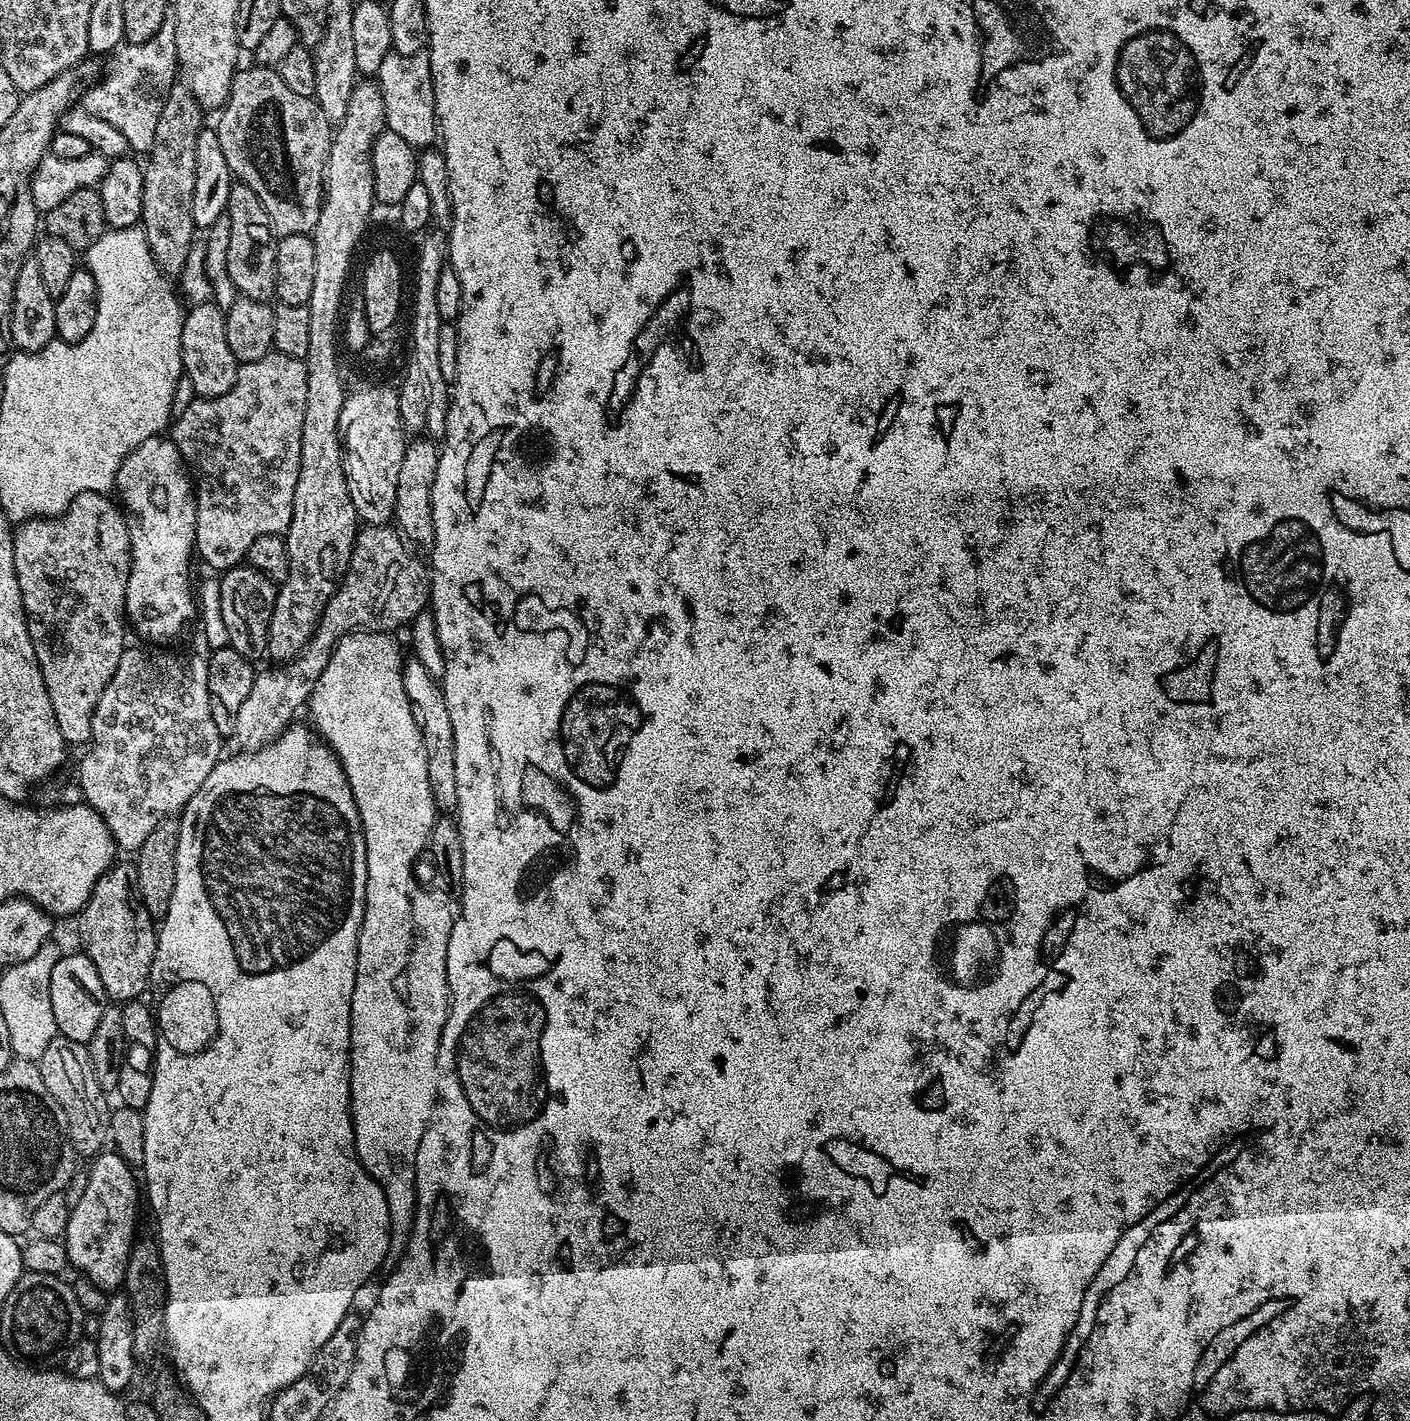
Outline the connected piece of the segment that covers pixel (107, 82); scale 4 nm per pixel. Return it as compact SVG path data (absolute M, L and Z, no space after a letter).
M170 11L162 18L162 27L158 34L150 38L150 42L141 44L125 43L116 49L111 57L112 69L101 75L96 83L89 87L82 97L82 106L94 118L102 118L102 122L110 122L126 138L129 149L136 154L147 154L154 146L154 129L158 126L158 114L162 114L164 100L168 91L178 76L178 61L176 59L176 43L174 42L174 14Z

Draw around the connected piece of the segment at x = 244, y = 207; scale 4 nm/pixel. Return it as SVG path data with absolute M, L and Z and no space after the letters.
M239 182L233 183L228 199L227 216L230 218L230 250L226 250L226 270L230 270L230 282L234 282L237 293L251 300L271 301L276 295L276 241L272 223L254 190Z

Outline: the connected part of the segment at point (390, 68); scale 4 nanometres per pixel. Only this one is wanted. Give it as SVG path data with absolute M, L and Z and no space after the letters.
M390 51L382 60L378 83L384 103L384 122L387 131L398 134L415 150L428 148L438 140L434 82L430 74L430 58L427 51L418 54L398 54Z

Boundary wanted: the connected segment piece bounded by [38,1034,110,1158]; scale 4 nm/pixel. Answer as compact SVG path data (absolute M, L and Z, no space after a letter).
M58 1034L50 1046L46 1046L38 1063L42 1082L46 1082L46 1090L54 1094L64 1111L68 1123L68 1141L72 1143L73 1152L81 1157L95 1157L108 1140L110 1103L109 1097L98 1086L98 1078L94 1078L94 1066L90 1066L87 1044L79 1044Z

